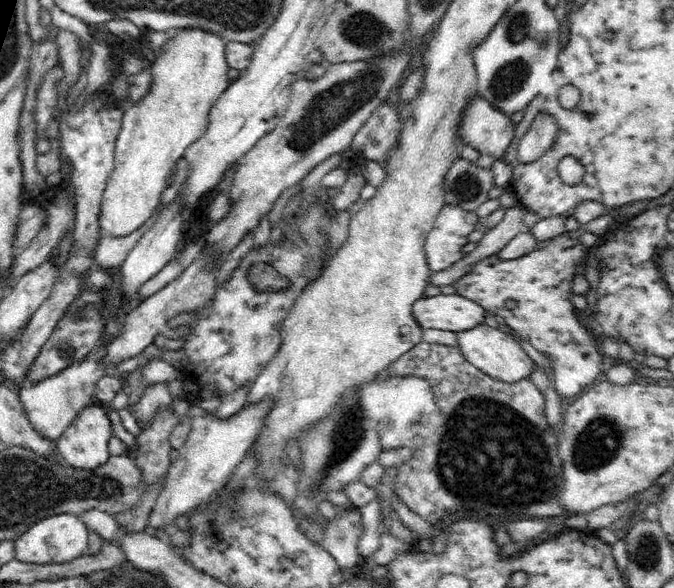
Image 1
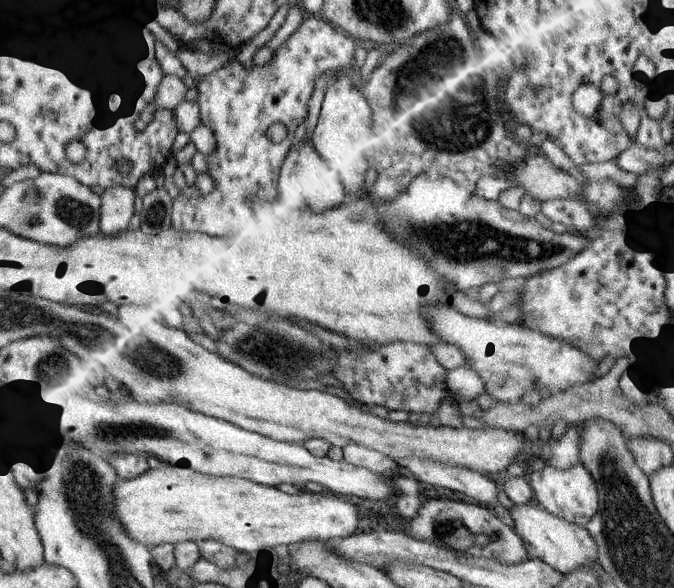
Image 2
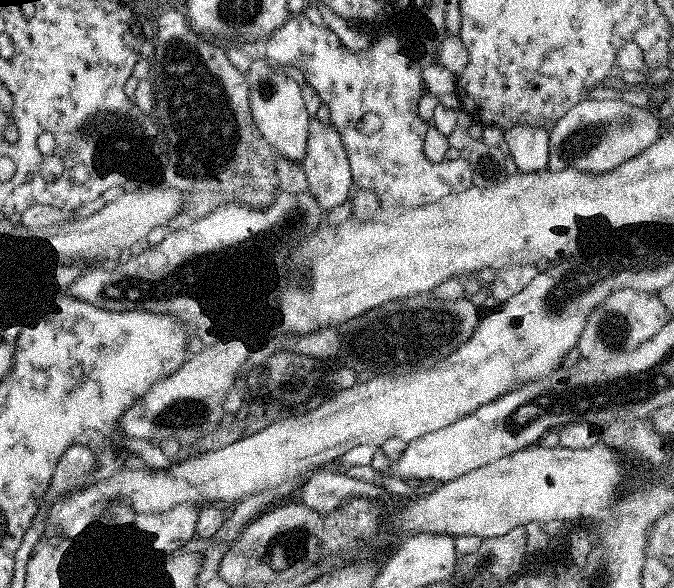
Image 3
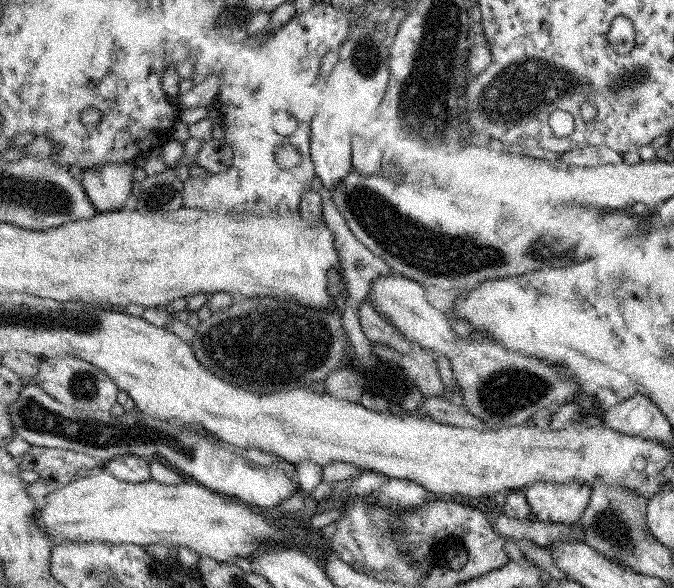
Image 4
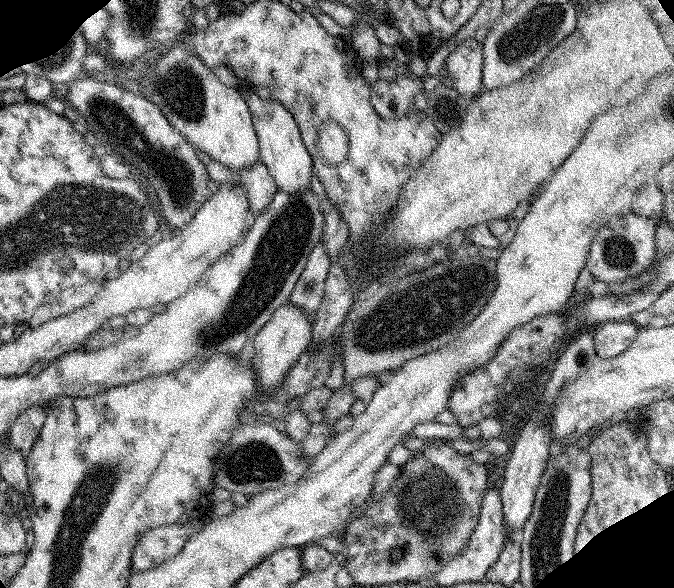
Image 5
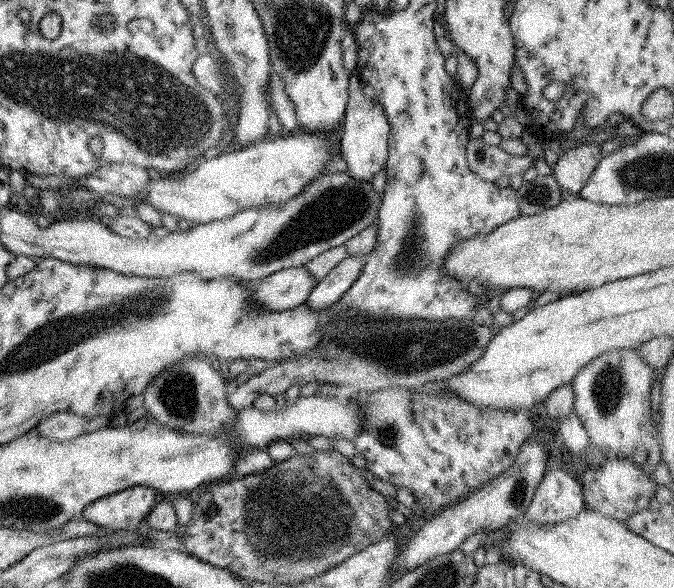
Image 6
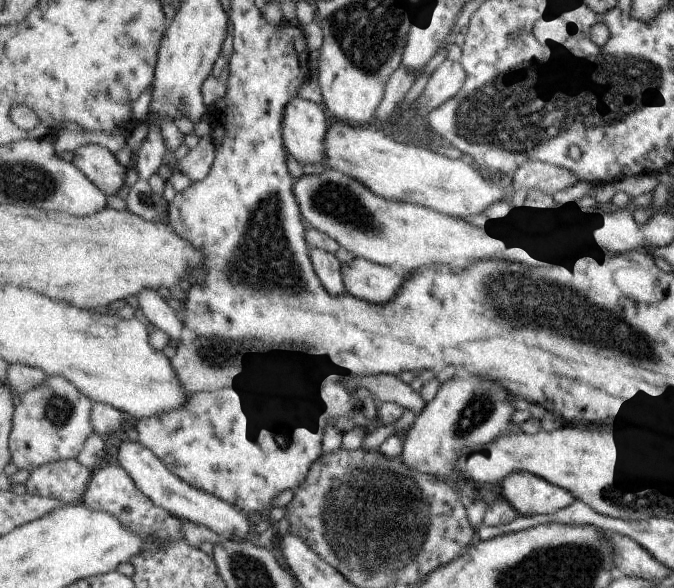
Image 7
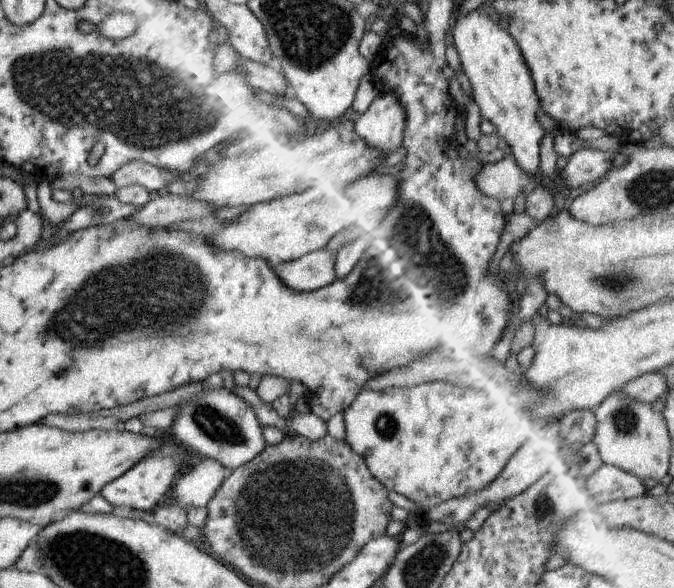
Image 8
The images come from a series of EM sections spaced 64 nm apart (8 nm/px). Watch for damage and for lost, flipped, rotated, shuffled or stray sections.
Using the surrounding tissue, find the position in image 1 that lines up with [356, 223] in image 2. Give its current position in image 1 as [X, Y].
[397, 330]

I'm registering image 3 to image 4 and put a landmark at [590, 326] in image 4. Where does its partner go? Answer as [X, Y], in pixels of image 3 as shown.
[111, 372]

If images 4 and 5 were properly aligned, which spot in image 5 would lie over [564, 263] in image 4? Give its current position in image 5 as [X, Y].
[134, 379]

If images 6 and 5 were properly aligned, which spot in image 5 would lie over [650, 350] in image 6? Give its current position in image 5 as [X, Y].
[639, 212]

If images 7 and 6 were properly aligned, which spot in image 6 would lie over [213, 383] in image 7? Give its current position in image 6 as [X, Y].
[450, 372]

